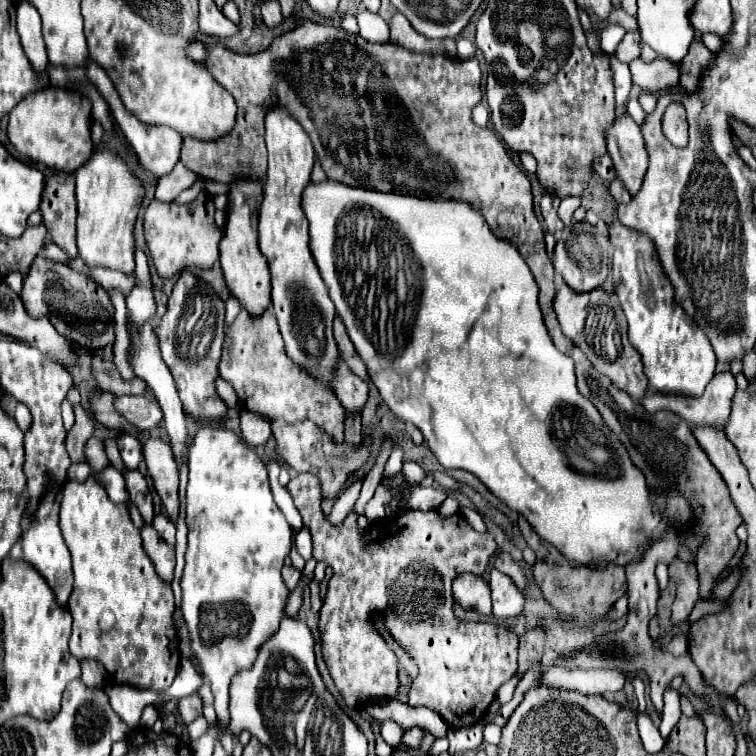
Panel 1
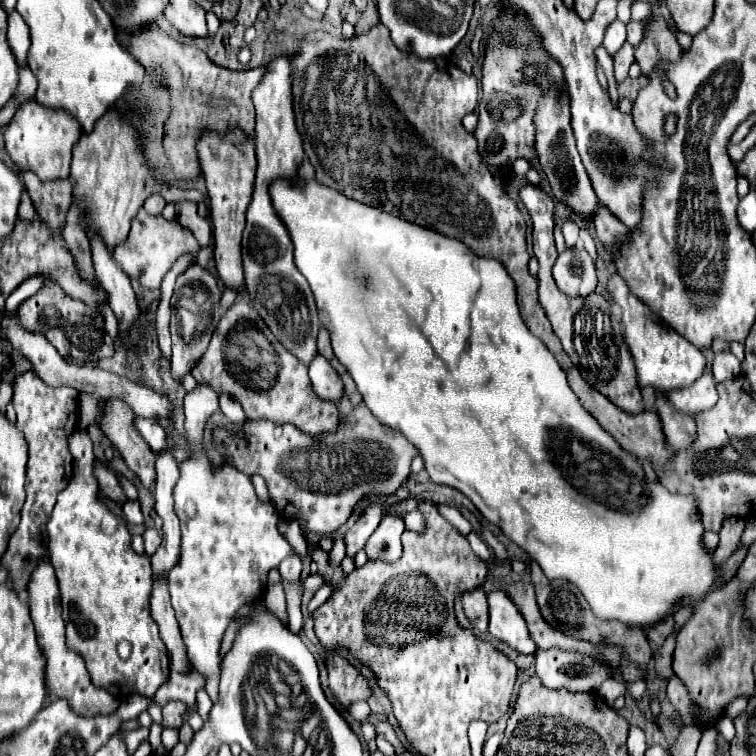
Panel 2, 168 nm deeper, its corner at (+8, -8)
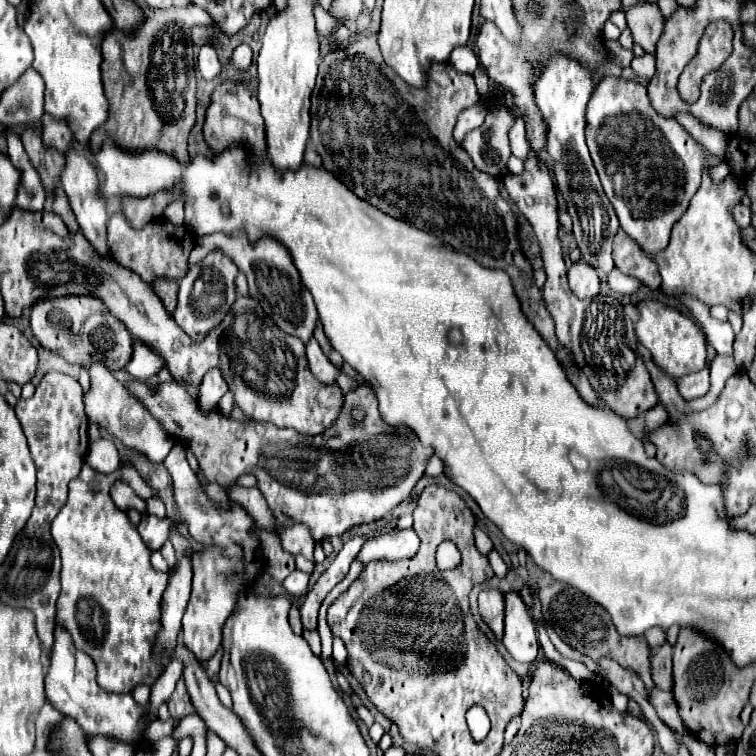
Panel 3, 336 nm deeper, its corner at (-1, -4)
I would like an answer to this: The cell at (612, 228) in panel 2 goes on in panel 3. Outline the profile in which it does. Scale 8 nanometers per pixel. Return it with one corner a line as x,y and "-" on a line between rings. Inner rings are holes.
622,230
616,234
616,240
614,240
614,262
622,274
642,280
650,290
658,290
658,286
662,284
662,278
658,274
658,266
654,264
654,260
650,260
638,248
638,244
632,238
628,238

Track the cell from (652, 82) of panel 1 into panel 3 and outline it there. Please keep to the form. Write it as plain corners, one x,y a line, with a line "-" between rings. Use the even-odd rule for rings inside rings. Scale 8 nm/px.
496,106
492,112
488,112
484,124
468,132
462,140
460,146
468,152
480,172
500,176
506,170
506,162
510,158
508,130
512,126
512,120
514,114
510,108

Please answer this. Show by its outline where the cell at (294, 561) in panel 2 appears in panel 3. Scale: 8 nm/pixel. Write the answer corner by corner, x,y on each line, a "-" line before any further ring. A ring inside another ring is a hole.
294,570
294,572
284,580
284,588
286,588
290,594
294,594
294,596
304,596
304,592
306,592
306,588
308,588
308,580
310,580
308,574
304,574
304,572
300,572
300,570

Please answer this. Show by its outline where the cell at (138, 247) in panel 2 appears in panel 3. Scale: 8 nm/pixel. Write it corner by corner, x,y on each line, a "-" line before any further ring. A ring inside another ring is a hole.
118,206
108,208
108,228
106,228
106,240
108,240
108,252
112,254
112,260
124,268
130,268
136,272
146,284
150,284
154,278
184,278
188,272
188,254
182,250
182,244
168,236
164,232
162,222
150,222
142,230
134,230
128,226
122,210

